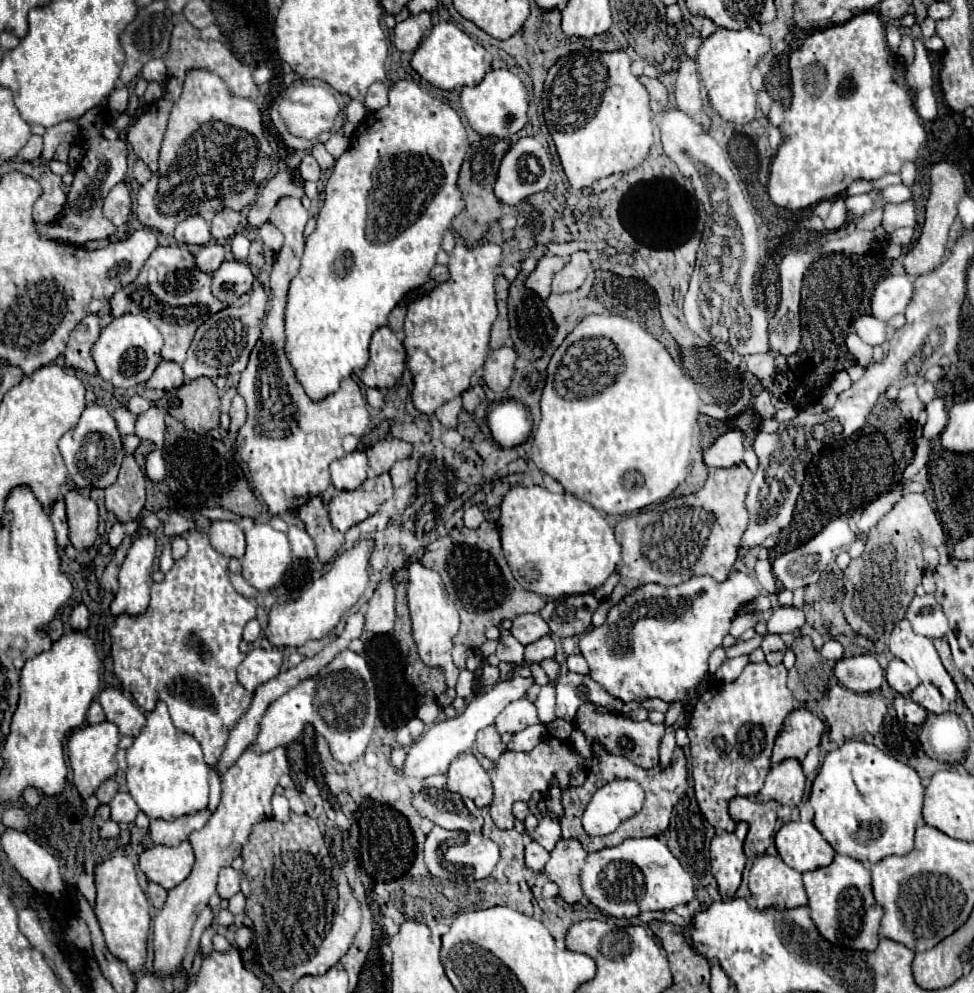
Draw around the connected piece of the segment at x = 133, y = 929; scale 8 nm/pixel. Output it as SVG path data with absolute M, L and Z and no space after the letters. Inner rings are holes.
M116 855L102 861L96 867L96 917L102 927L108 951L124 961L132 973L140 971L146 961L146 937L150 929L150 907L144 891L138 885L134 863L124 857Z

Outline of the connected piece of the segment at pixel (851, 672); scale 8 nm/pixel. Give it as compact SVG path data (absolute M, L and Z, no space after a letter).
M874 655L842 657L836 661L834 675L844 687L858 693L876 691L884 683L884 669Z

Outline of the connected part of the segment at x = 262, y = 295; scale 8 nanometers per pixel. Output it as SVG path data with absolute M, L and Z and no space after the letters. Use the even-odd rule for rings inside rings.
M254 283L254 289L250 293L250 301L242 307L226 307L220 313L208 317L196 331L192 345L188 349L188 357L182 363L182 371L186 381L192 381L196 377L210 377L216 379L220 375L236 375L246 369L248 355L256 341L260 339L260 327L262 319L266 315L268 307L268 295L260 287L260 283Z

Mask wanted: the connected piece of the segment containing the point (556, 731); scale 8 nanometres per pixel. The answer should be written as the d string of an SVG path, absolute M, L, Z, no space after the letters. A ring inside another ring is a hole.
M559 718L549 724L549 733L562 740L567 740L572 730L572 725L569 722Z

